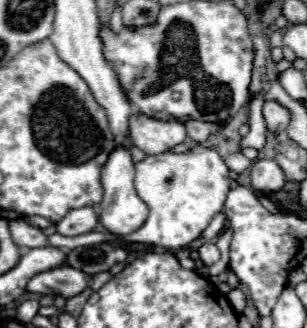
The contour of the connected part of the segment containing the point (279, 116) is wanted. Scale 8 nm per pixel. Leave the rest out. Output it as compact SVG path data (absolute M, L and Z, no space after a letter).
M266 100L264 102L264 118L266 118L266 126L270 132L284 132L290 124L290 112L288 108L280 106L278 102L272 102L272 100Z

